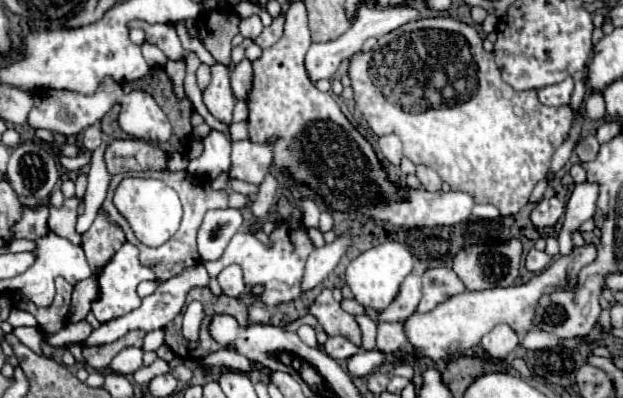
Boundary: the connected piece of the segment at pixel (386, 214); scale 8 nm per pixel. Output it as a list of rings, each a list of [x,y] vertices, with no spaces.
[[[288,16],[284,36],[270,46],[268,50],[262,50],[262,56],[252,62],[254,68],[254,86],[248,94],[248,132],[252,142],[268,142],[274,140],[274,168],[284,172],[294,184],[306,186],[312,190],[326,208],[338,210],[338,212],[360,212],[368,216],[376,226],[392,224],[392,226],[452,226],[458,222],[464,222],[470,218],[474,198],[464,192],[426,192],[424,188],[412,190],[412,188],[400,188],[394,182],[390,182],[386,170],[382,168],[374,148],[370,142],[350,124],[350,120],[342,114],[338,102],[332,98],[332,94],[320,92],[308,78],[304,68],[304,56],[310,48],[310,32],[306,26],[306,16]]]

